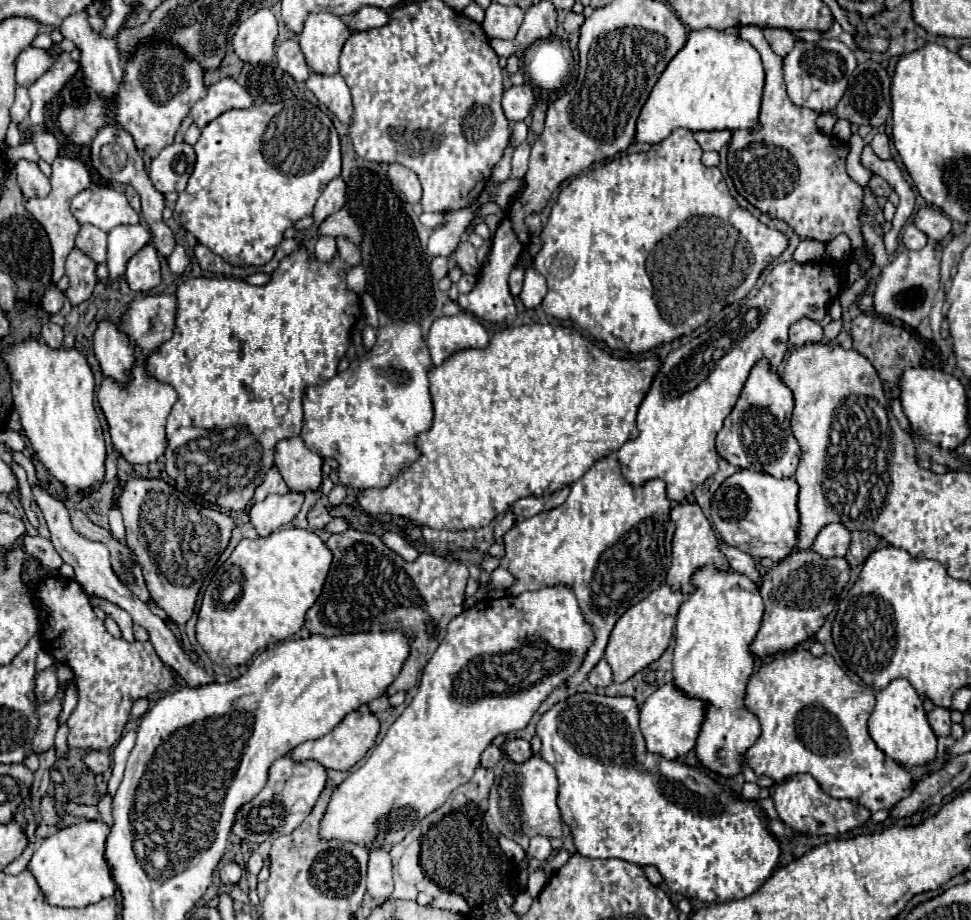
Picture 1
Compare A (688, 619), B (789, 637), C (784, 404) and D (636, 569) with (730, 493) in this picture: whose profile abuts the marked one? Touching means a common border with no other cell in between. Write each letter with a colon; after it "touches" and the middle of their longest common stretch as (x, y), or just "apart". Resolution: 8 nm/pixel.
A: apart
B: touches (785, 557)
C: touches (765, 473)
D: apart

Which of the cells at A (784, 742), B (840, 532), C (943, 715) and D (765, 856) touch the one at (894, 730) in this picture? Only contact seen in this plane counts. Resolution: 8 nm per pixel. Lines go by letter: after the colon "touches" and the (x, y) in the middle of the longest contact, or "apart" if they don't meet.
A: touches (875, 742)
B: apart
C: touches (930, 725)
D: apart

